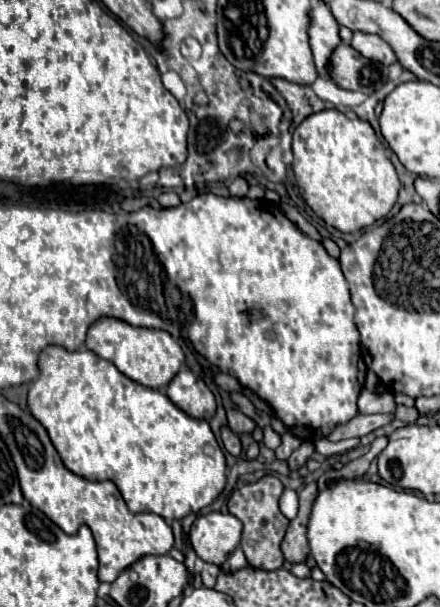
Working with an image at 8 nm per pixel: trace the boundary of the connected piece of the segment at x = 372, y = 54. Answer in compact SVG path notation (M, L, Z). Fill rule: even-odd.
M355 31L355 33L353 33L353 39L351 39L351 47L357 49L363 57L375 59L375 61L379 61L379 63L383 63L383 65L397 63L397 57L395 57L393 49L391 49L379 35Z

